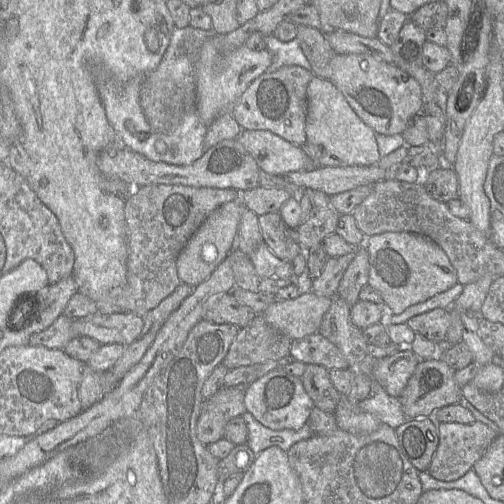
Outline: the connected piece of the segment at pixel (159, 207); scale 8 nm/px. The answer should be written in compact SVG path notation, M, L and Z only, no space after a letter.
M155 184L134 188L124 208L128 257L126 282L118 295L118 306L121 312L132 312L144 316L169 296L180 284L177 258L190 237L215 209L239 198L240 192L235 189L190 187L179 184Z

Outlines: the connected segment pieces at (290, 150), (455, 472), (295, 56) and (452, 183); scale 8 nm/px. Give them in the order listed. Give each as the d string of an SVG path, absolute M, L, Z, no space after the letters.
M242 130L237 137L260 170L279 176L315 167L302 147L269 130Z
M442 422L437 424L439 445L428 468L432 477L441 481L454 481L473 469L490 445L498 437L498 433L482 422L472 424Z
M270 35L266 37L266 44L266 49L272 54L272 63L267 69L267 73L275 72L284 66L293 65L311 70L311 65L296 38L288 42L282 42L274 35Z
M441 165L424 171L422 182L431 197L439 202L448 203L459 198L459 180L451 166Z

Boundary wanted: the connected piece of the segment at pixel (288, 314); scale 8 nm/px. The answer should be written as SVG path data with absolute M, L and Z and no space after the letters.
M312 291L291 300L275 300L262 313L275 329L292 340L301 339L319 331L323 316L333 297L324 297Z

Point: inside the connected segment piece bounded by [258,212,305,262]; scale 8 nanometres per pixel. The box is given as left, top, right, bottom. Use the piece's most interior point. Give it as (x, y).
(283, 241)

